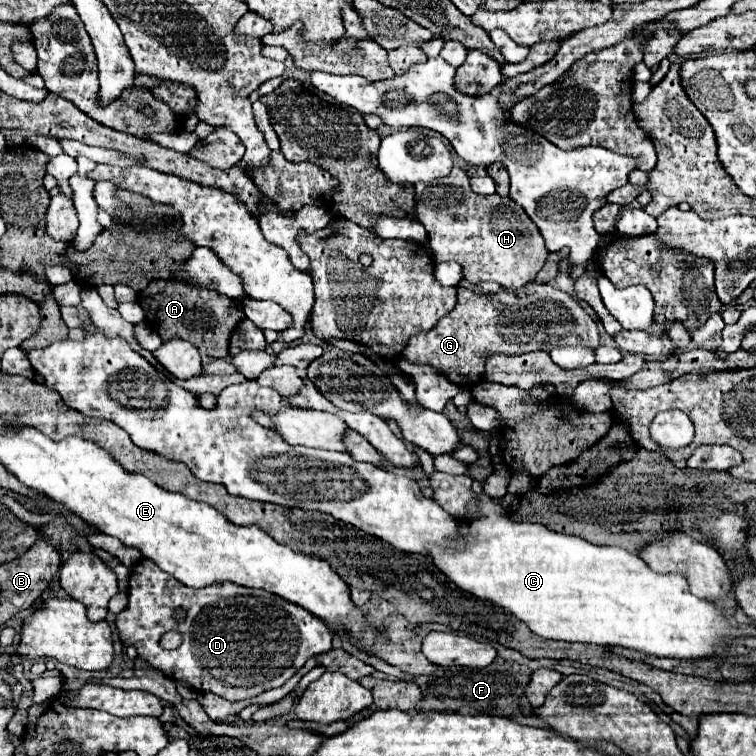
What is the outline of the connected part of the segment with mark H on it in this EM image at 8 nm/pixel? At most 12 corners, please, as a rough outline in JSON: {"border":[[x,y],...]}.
{"border":[[467,173],[415,185],[435,263],[531,283],[549,251],[511,197]]}

